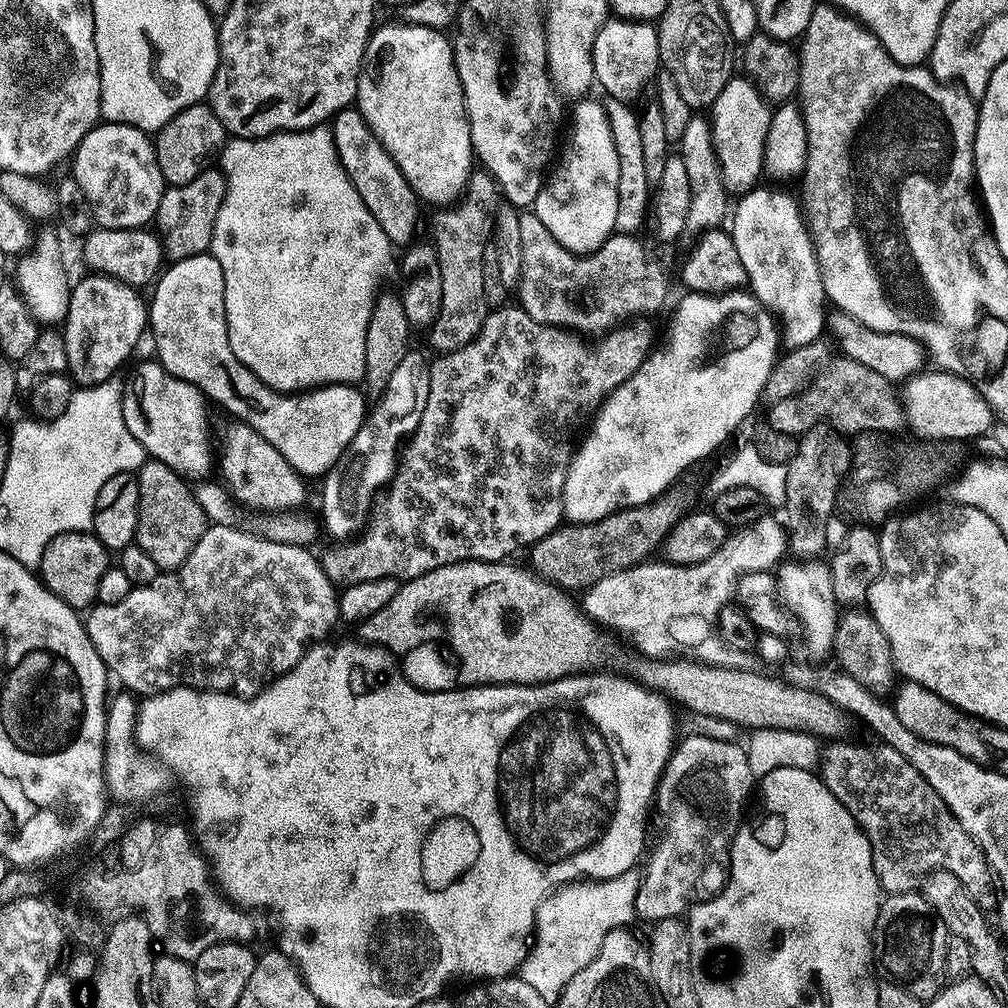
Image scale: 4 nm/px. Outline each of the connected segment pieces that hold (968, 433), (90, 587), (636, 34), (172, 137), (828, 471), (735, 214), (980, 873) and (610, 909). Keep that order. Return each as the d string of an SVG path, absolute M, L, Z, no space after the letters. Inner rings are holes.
M925 370L911 378L903 385L902 402L905 406L906 418L910 428L921 440L954 440L957 442L975 441L977 436L983 436L989 431L988 428L994 424L992 408L982 398L982 394L976 388L975 383L956 376L953 372L943 370Z
M91 531L58 534L42 554L38 575L58 599L72 608L84 610L96 600L98 582L110 566L108 556L109 549L104 548L100 539L93 536Z
M609 18L598 30L598 38L594 38L594 74L595 83L604 87L604 96L625 102L635 101L644 83L651 81L661 67L660 51L658 50L658 34L656 24L647 20L627 20L625 18Z
M207 103L190 106L170 118L170 122L166 122L166 126L162 126L154 136L158 166L162 170L165 185L179 186L198 178L198 174L202 174L213 163L225 140L222 122L218 122L214 110Z
M827 426L812 428L799 437L796 453L786 464L786 498L782 505L788 511L787 551L797 556L797 561L812 562L824 552L828 544L828 519L834 515L841 481L852 466L852 449L841 433Z
M757 186L743 193L740 200L735 201L730 212L730 235L734 246L738 246L738 258L742 258L742 266L746 270L746 284L753 296L757 296L761 305L778 317L782 325L782 340L789 349L806 346L821 339L826 332L826 316L824 320L824 283L816 257L816 247L808 228L805 209L796 201L792 192L784 188L764 188Z
M836 738L825 743L828 745L823 745L819 753L818 775L830 790L830 794L834 794L834 798L838 798L838 802L842 802L846 810L850 810L854 822L866 834L872 851L874 874L878 874L881 889L890 896L914 892L933 873L949 872L954 878L958 878L958 882L962 882L964 889L981 908L991 909L991 904L993 907L998 900L997 893L994 891L994 873L985 857L980 860L984 852L974 842L974 838L970 838L968 848L964 848L966 830L960 832L962 826L958 818L954 818L946 802L938 798L934 786L930 786L930 782L926 782L926 778L922 778L922 774L918 774L918 770L914 770L914 766L910 766L910 762L902 758L902 754L898 754L898 750L879 742L855 744L852 740L844 739Z
M633 870L614 880L573 882L557 888L536 911L534 943L531 945L528 958L524 961L520 972L523 980L530 982L530 986L534 986L534 990L538 990L542 998L546 998L549 1006L555 1005L564 987L580 970L584 970L590 962L594 962L608 934L616 928L628 926L631 920L637 919L636 895L640 889L640 878L641 873Z

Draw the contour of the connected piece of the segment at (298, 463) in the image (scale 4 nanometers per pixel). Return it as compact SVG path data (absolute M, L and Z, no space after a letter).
M211 254L191 256L185 260L177 260L169 263L167 267L161 271L151 291L152 290L152 300L150 296L150 336L156 339L156 353L154 353L154 356L158 363L160 363L171 376L176 376L180 380L185 380L187 384L194 385L194 387L196 387L205 398L211 401L213 405L215 405L214 403L221 404L221 406L232 415L231 419L233 421L249 424L255 432L262 434L262 438L266 438L266 442L270 442L270 446L274 446L274 450L278 450L278 454L282 454L282 458L286 458L286 462L290 462L290 466L294 466L294 470L300 473L301 476L305 478L311 478L311 476L320 478L323 477L325 472L329 472L331 468L336 465L340 455L350 446L354 434L358 434L358 430L362 426L362 422L366 415L366 404L364 408L364 396L359 392L359 387L350 384L325 384L321 387L295 394L276 392L270 386L266 386L262 383L262 381L242 362L238 362L238 358L234 358L234 350L230 350L230 338L228 337L228 327L226 326L226 302L224 301L222 266L218 266L218 258L214 258Z

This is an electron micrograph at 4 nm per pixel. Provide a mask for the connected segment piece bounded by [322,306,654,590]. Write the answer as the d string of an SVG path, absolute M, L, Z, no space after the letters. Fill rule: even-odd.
M500 306L495 310L489 311L488 317L482 330L472 341L466 346L456 348L453 352L446 352L435 357L430 364L430 395L426 398L426 410L422 410L422 422L418 422L418 426L412 431L410 439L403 445L402 455L396 465L396 475L392 477L391 484L386 489L386 497L388 501L384 504L384 513L380 517L377 515L375 519L371 521L370 527L359 538L353 539L351 542L343 543L340 549L332 548L325 556L322 556L322 563L324 566L324 573L326 578L335 584L337 589L343 590L354 586L358 582L370 582L370 578L390 578L394 577L398 581L413 580L418 578L422 574L426 574L430 570L438 570L442 566L450 566L451 564L460 564L464 560L495 560L497 562L504 562L509 559L508 556L511 552L516 552L519 548L527 549L529 546L539 542L540 539L546 538L548 534L559 528L562 521L565 519L564 515L564 487L566 486L566 474L568 473L568 467L572 461L572 455L576 453L578 447L578 437L585 431L586 425L595 417L596 413L600 411L600 408L604 404L604 400L615 390L618 386L622 386L628 381L634 374L634 370L638 370L638 366L642 366L642 362L647 358L649 352L653 351L654 340L652 344L652 332L648 328L632 328L636 326L622 326L615 332L605 335L603 339L596 344L593 348L586 348L580 344L573 335L560 331L556 328L551 328L548 324L542 322L534 322L534 318L530 318L524 313L524 309L520 306L514 306L514 308L508 308L509 306Z

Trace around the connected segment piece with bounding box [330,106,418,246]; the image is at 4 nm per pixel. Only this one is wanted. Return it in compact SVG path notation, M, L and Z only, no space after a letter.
M349 106L336 113L330 121L330 127L342 170L346 170L350 182L354 182L358 198L366 202L366 210L374 214L374 222L382 226L393 245L407 245L413 239L412 227L416 224L418 197L406 182L402 170L398 170L394 158L386 154L382 142L378 142L378 138L355 107Z

